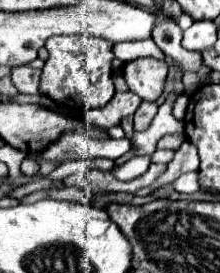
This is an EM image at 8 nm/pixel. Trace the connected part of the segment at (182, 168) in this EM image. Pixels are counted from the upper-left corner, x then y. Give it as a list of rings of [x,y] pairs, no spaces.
[[[185,141],[185,143],[177,149],[173,161],[167,165],[167,171],[165,171],[151,187],[137,191],[137,195],[145,197],[145,195],[149,195],[153,189],[157,189],[157,187],[161,187],[161,185],[167,185],[167,183],[173,183],[179,175],[189,173],[189,171],[197,171],[197,167],[199,167],[197,147],[193,147],[193,143],[189,143],[189,141]]]

